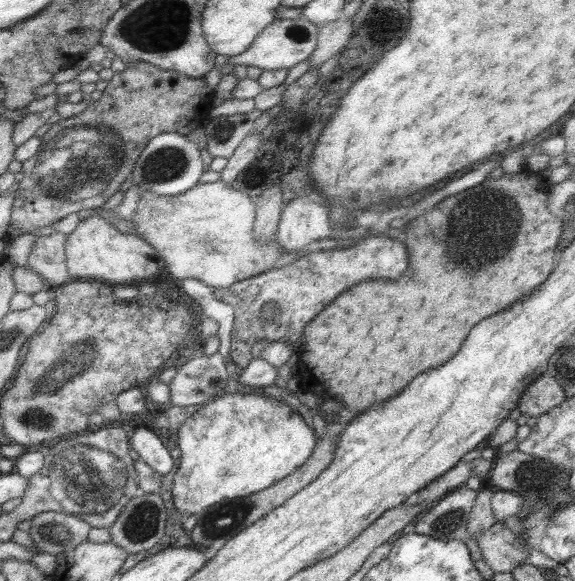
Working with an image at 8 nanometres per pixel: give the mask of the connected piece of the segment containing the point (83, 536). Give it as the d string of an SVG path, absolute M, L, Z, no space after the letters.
M39 512L28 519L26 531L41 553L56 555L87 540L91 526L77 516L63 512Z

